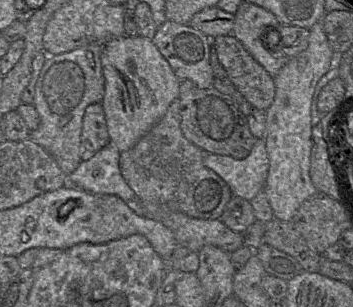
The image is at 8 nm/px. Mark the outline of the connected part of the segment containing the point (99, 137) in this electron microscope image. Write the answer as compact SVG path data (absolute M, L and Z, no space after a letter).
M101 103L86 107L83 116L80 159L88 161L109 143L109 135Z

